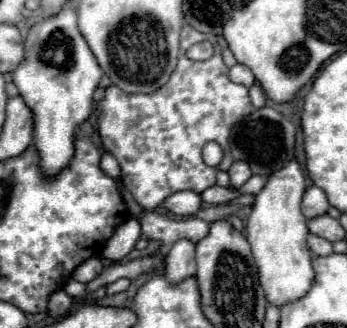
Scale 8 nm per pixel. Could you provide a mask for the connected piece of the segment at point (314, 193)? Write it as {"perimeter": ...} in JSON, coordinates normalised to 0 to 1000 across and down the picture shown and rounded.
{"perimeter":[[[893,567],[893,573],[876,585],[870,652],[882,659],[882,671],[899,671],[899,665],[911,665],[911,659],[939,652],[945,634],[951,634],[951,622],[945,622],[945,604],[939,604],[939,591],[934,591],[928,573]]]}

